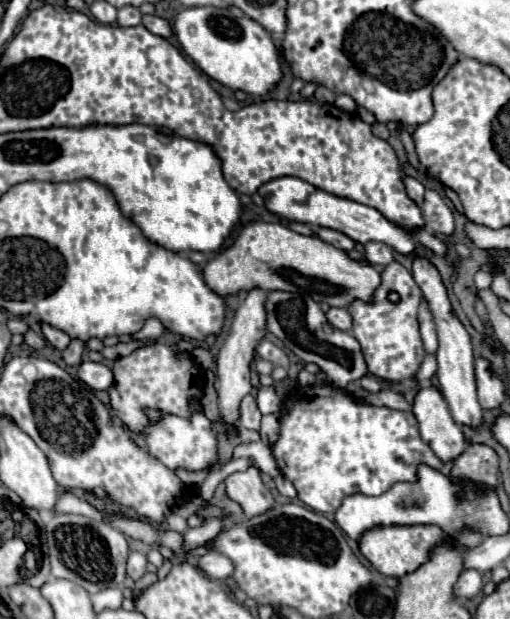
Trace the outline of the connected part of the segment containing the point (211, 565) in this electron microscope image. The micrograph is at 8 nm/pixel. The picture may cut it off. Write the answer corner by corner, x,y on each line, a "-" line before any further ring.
209,551
207,555
199,557
197,567
199,567
207,577
219,579
219,581
227,579
227,577
233,573
233,563
231,563
227,557
215,553
215,551

